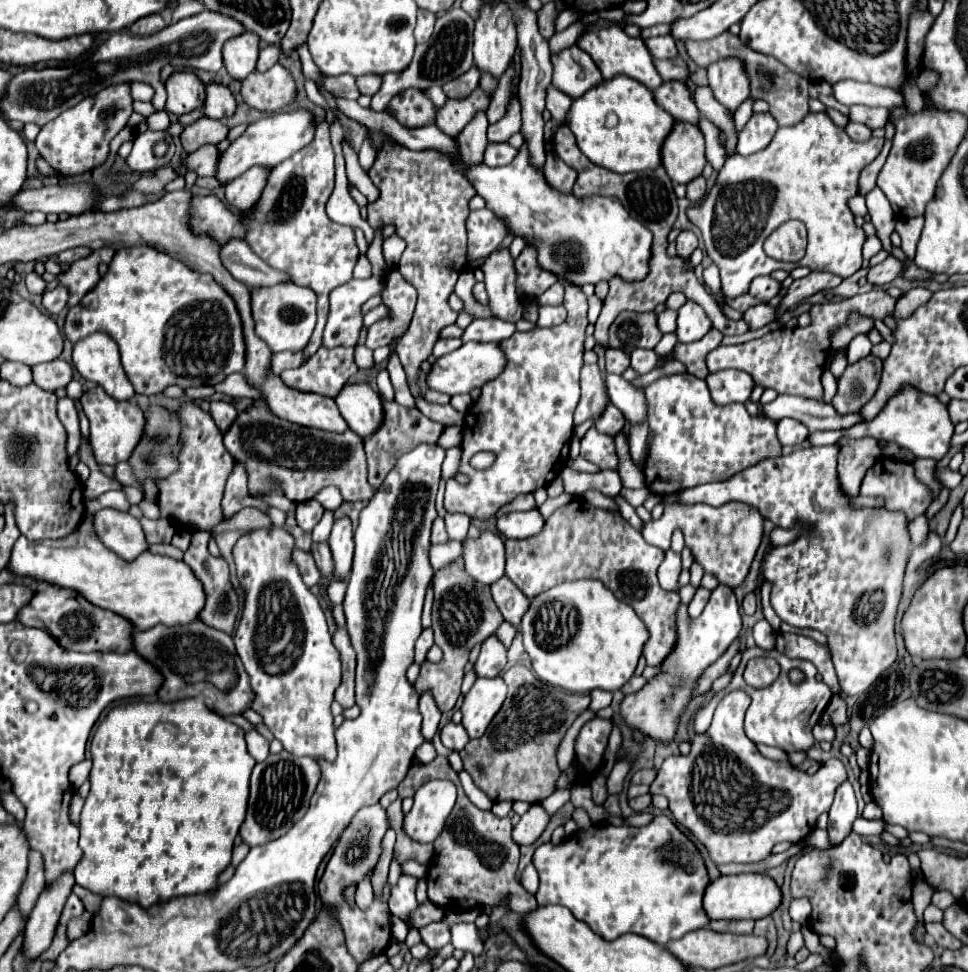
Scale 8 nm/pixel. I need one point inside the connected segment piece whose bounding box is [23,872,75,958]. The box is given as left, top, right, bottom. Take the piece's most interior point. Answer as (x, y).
(43, 920)

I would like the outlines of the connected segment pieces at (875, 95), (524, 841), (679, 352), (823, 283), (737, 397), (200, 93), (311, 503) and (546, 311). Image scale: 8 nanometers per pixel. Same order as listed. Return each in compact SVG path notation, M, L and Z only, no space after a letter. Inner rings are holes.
M843 80L835 84L833 94L845 106L863 104L863 106L883 106L887 110L905 106L903 94L891 92L891 88L881 88L875 84L865 84L865 82L855 82L855 80Z
M531 804L531 808L521 816L519 824L513 828L513 840L519 846L533 844L549 824L549 814L541 804Z
M711 330L703 340L695 342L695 344L677 344L675 356L679 362L683 362L687 366L689 374L693 374L697 378L705 378L709 374L707 364L705 364L705 356L721 344L721 338L723 336L719 330Z
M811 272L809 276L801 278L801 280L793 280L787 296L783 298L781 306L777 308L777 316L785 314L789 306L795 306L797 302L821 292L821 290L831 290L835 286L841 284L841 276L835 276L831 272Z
M719 370L707 376L707 386L715 404L747 402L755 386L753 376L743 370Z
M191 68L187 70L175 70L165 80L167 90L167 110L171 114L187 114L193 108L203 108L203 96L205 96L205 84L197 78Z
M307 500L297 504L297 524L303 530L313 530L313 526L321 520L323 516L323 506L317 500Z
M539 306L539 320L537 326L539 328L549 328L555 324L561 324L565 320L567 312L563 306Z

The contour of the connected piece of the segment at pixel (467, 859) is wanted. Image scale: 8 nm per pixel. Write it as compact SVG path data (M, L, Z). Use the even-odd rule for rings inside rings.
M437 756L427 764L413 764L399 784L401 798L413 797L427 780L445 778L457 786L457 804L451 810L443 832L433 842L435 854L427 870L427 896L433 904L449 912L463 912L483 906L505 904L511 912L523 914L537 906L535 896L529 894L517 880L519 846L511 840L511 818L495 818L491 812L479 810L463 792L457 772L449 766L445 756Z

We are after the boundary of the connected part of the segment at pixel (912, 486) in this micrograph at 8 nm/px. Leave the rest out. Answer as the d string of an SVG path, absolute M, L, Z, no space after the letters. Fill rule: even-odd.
M881 458L881 460L875 462L875 468L871 468L871 472L867 472L865 480L861 483L860 495L883 496L887 510L901 510L901 512L907 514L909 520L921 516L927 510L927 506L931 504L931 494L929 494L927 486L923 486L915 478L913 464L895 462L891 458Z

